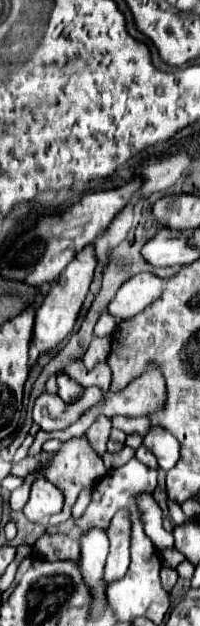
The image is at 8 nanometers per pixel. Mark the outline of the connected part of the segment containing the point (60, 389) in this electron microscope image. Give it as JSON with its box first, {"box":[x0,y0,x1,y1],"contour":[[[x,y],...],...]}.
{"box":[57,375,83,401],"contour":[[[57,375],[57,395],[63,399],[63,401],[73,401],[73,399],[77,399],[79,395],[81,395],[81,391],[83,391],[83,387],[81,385],[77,385],[75,381],[71,381],[67,375]]]}

